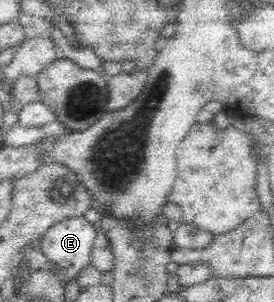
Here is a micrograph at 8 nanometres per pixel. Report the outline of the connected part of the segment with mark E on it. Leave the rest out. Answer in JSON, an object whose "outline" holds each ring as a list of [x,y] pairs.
{"outline":[[[80,215],[57,222],[42,237],[44,253],[60,269],[64,286],[89,263],[97,227]]]}

